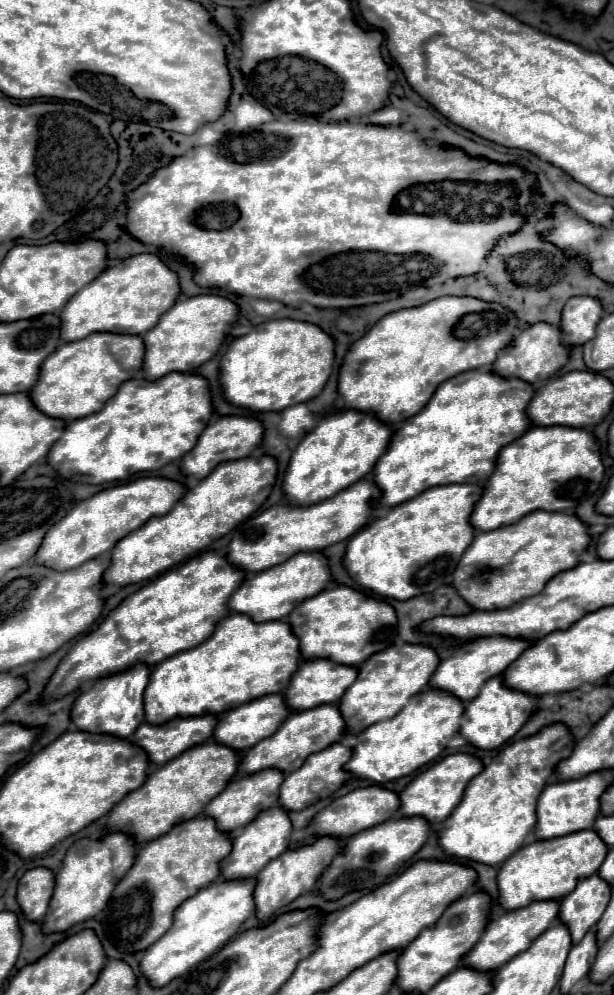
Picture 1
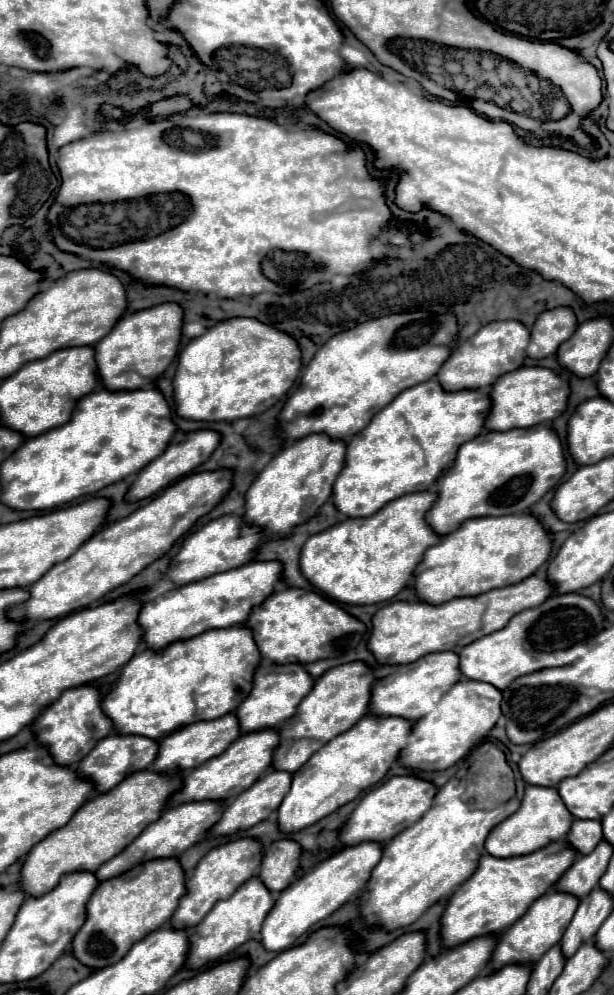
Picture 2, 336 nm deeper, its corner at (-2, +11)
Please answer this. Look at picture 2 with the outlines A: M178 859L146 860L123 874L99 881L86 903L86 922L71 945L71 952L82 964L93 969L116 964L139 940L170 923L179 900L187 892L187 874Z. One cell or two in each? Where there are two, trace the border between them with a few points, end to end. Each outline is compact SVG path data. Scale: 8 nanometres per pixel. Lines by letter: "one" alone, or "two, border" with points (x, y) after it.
A: one

